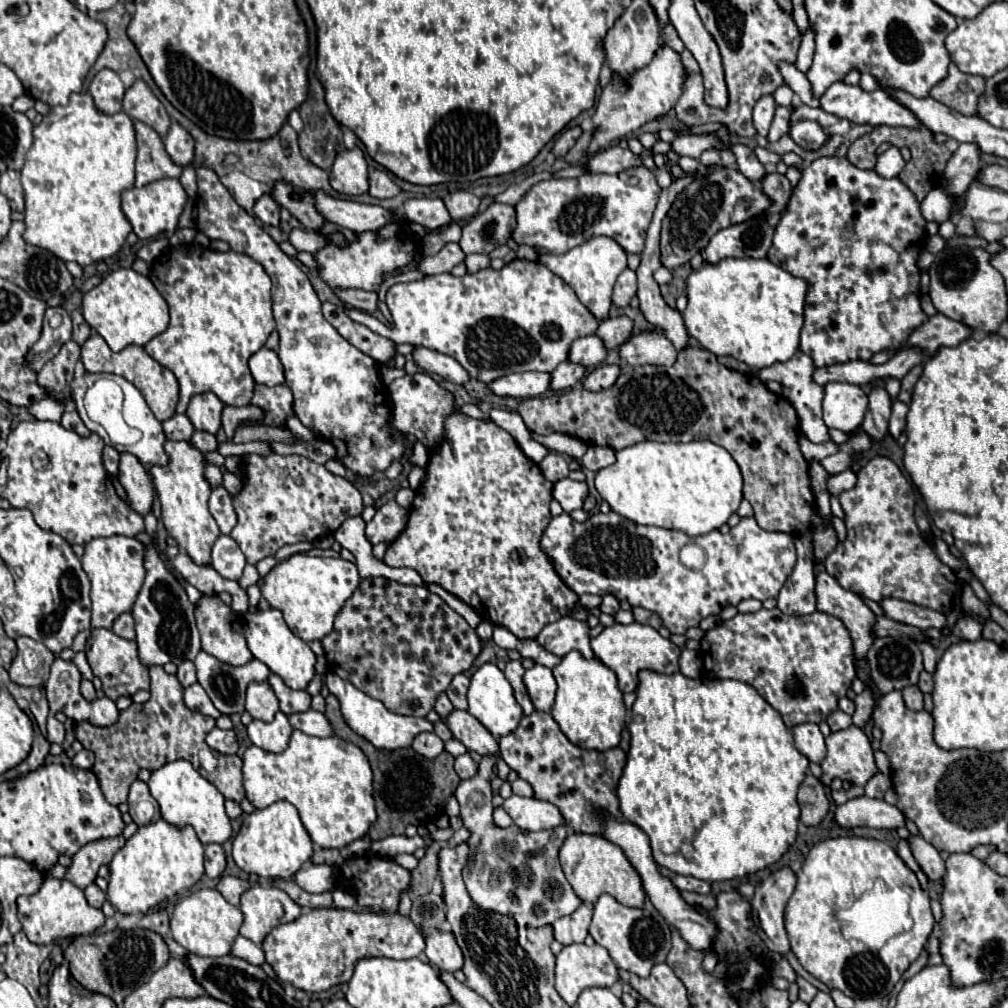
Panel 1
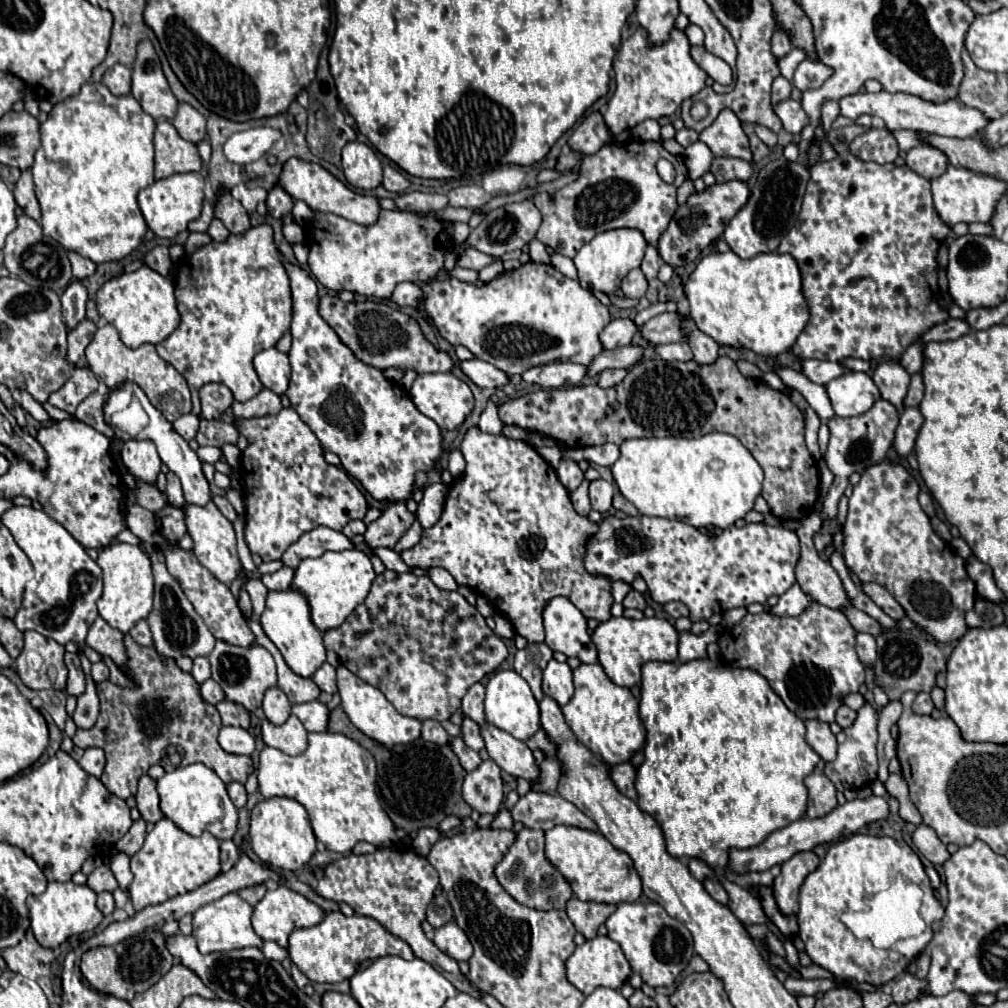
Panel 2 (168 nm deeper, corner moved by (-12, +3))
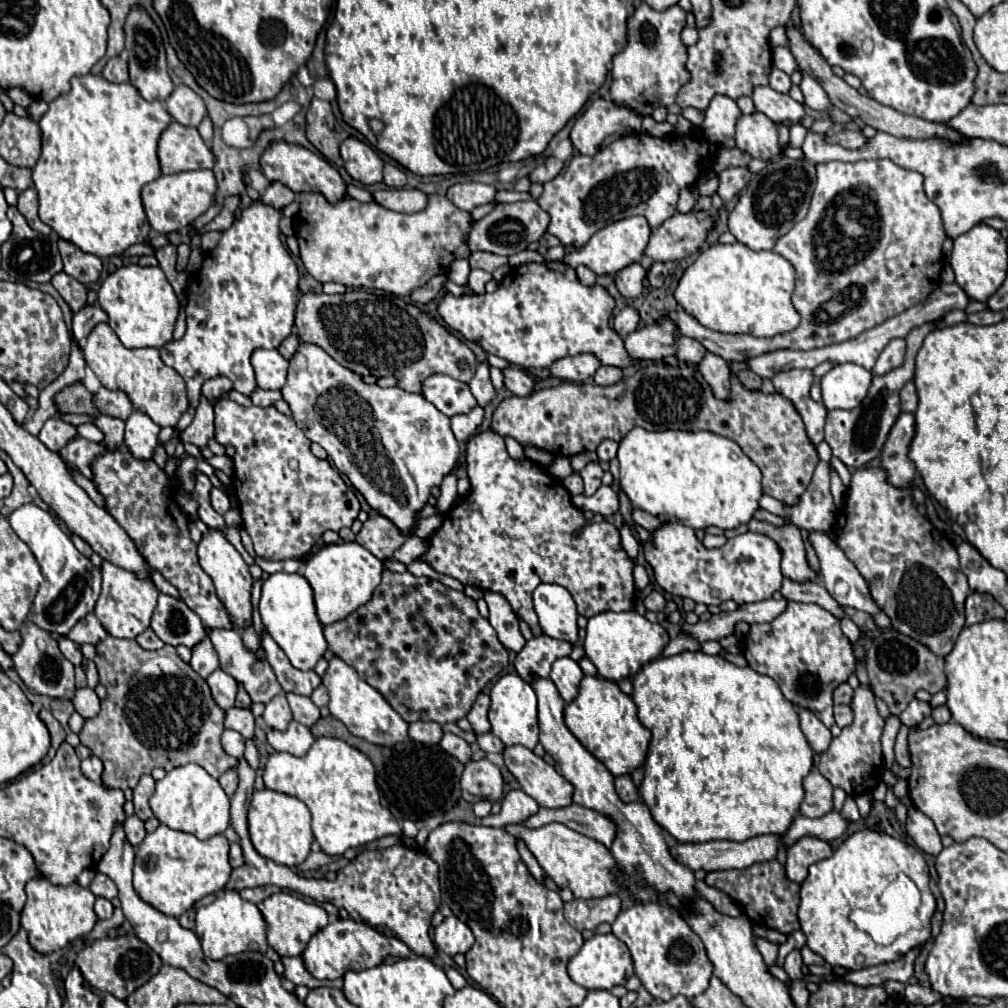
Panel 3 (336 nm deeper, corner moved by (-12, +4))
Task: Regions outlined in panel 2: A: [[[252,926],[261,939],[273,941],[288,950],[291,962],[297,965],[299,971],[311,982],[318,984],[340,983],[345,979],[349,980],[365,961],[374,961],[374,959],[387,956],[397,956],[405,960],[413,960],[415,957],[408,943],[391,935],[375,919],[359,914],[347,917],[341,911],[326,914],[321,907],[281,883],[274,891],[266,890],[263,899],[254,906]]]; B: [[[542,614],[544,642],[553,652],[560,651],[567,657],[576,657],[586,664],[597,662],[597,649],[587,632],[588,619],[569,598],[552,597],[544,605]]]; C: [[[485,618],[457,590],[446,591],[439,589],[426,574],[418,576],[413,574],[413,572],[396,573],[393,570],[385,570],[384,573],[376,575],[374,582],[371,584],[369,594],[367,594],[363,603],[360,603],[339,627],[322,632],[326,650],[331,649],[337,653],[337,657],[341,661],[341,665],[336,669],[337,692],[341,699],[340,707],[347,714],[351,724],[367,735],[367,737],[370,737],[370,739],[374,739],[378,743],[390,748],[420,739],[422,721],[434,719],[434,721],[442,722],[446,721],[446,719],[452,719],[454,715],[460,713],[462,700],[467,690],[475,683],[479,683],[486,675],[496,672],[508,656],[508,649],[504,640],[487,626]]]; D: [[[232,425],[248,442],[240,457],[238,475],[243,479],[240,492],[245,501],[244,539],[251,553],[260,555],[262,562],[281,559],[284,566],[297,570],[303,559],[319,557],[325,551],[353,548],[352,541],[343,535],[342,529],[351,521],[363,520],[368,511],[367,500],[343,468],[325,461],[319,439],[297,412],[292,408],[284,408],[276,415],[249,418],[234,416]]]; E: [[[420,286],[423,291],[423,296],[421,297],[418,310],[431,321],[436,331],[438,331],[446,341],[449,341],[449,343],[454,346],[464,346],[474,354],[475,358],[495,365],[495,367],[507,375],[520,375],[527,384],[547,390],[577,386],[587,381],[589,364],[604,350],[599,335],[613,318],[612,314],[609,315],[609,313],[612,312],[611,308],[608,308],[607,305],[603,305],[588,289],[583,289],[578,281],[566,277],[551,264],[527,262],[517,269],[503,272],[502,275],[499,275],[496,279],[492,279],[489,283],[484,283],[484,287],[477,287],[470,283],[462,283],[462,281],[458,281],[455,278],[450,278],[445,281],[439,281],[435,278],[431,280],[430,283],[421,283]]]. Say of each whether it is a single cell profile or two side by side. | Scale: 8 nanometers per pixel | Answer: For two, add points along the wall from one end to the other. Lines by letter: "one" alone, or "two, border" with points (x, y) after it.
A: two, border (325, 913), (323, 918), (312, 926), (296, 928), (288, 937), (288, 949)
B: one
C: two, border (341, 665), (346, 666), (367, 683), (376, 686), (402, 714), (417, 718), (421, 722)
D: two, border (341, 531), (323, 525), (315, 526), (293, 542), (282, 553), (281, 558)
E: two, border (588, 365), (572, 361), (553, 361), (532, 366), (522, 375)

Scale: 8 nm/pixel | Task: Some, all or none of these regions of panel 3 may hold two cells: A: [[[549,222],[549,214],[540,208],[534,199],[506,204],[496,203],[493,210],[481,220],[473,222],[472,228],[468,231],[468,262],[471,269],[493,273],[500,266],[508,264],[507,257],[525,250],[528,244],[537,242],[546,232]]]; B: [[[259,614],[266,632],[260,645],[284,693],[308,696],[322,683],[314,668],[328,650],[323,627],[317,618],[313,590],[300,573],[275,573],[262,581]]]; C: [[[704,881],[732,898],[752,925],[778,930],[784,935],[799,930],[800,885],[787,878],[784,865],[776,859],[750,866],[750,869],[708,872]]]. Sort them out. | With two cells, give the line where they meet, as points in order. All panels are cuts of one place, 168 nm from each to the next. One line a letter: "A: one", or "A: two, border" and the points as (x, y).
A: two, border (470, 252), (482, 250), (508, 256)
B: two, border (266, 631), (296, 669), (313, 671)
C: one

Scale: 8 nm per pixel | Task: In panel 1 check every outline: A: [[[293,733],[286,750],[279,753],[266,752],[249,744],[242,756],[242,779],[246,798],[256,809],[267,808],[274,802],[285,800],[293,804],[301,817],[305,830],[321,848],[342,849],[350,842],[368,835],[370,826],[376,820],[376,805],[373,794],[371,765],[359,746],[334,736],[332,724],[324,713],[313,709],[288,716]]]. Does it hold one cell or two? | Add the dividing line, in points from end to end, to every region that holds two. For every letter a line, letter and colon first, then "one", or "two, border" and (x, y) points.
A: two, border (293, 729), (300, 729), (305, 733), (318, 737), (333, 736)

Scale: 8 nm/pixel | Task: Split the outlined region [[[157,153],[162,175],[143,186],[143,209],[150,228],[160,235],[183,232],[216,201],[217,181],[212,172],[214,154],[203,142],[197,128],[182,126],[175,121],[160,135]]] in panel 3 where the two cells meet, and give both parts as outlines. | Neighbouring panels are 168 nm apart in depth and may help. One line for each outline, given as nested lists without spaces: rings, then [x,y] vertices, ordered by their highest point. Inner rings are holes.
[[[172,121],[158,140],[158,159],[162,175],[199,169],[213,169],[214,154],[205,145],[197,128]]]
[[[212,169],[160,175],[153,182],[143,186],[141,192],[143,209],[145,209],[150,228],[160,235],[185,231],[191,222],[214,204],[216,190],[217,181]]]

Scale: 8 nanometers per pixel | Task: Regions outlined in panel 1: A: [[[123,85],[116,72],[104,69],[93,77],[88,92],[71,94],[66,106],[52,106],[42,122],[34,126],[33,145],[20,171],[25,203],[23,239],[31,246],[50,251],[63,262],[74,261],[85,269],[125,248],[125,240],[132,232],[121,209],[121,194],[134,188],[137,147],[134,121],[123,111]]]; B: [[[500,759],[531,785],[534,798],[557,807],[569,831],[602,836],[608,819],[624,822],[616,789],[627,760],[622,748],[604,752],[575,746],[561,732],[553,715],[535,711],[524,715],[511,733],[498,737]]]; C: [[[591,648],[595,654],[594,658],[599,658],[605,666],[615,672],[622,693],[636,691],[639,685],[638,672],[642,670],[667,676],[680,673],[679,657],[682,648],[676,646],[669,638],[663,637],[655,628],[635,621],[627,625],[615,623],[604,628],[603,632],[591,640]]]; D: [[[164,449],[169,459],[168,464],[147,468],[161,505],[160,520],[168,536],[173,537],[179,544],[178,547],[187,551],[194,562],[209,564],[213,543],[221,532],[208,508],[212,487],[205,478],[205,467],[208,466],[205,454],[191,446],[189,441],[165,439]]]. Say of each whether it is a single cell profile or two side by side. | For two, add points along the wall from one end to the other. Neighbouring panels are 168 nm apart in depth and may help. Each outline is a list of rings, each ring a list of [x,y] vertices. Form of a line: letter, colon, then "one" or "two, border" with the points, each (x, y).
A: two, border (87, 93), (91, 96), (94, 105), (104, 113), (112, 114), (122, 111)
B: one
C: one
D: one

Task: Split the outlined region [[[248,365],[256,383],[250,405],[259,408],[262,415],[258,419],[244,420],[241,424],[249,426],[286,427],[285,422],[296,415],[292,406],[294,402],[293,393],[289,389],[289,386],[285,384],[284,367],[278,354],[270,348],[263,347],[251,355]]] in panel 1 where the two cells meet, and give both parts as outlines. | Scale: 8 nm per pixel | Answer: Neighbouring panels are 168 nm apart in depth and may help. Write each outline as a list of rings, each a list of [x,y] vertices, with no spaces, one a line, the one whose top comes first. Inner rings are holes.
[[[263,347],[253,353],[248,365],[256,384],[276,386],[285,383],[283,363],[270,348]]]
[[[285,383],[276,386],[256,384],[250,405],[259,408],[262,415],[258,419],[244,420],[241,424],[284,428],[285,422],[296,416],[293,402],[293,393]]]

